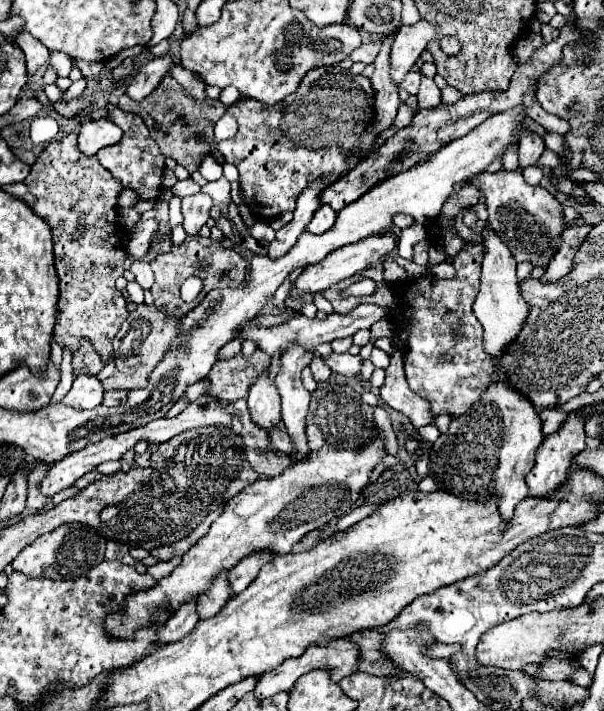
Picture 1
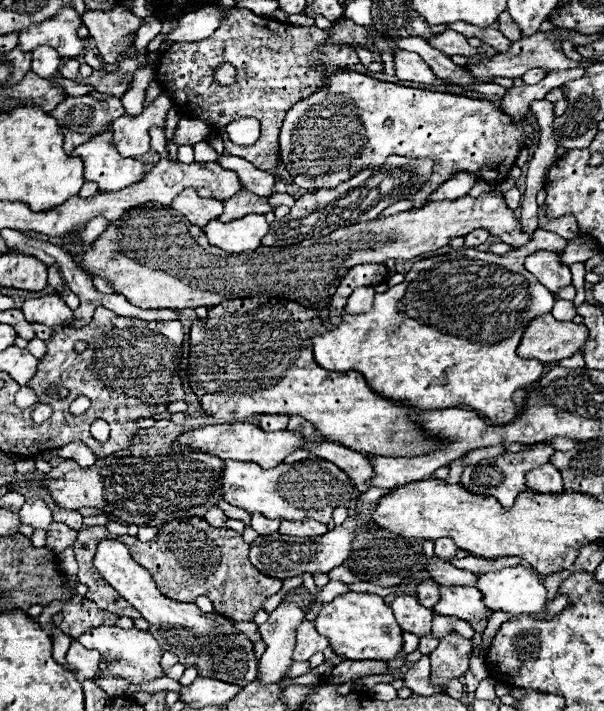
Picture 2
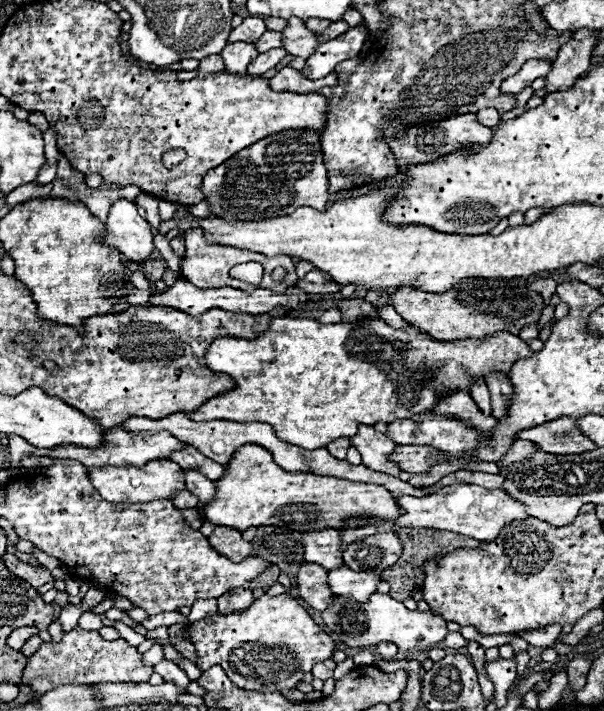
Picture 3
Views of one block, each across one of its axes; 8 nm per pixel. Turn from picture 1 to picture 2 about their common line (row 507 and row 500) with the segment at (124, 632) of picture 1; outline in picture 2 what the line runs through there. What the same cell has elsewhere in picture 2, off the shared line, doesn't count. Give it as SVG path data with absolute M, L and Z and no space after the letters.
M316 456L294 464L278 464L276 468L270 470L262 470L254 462L228 460L224 464L226 464L222 474L224 500L250 514L260 512L266 518L288 518L288 520L314 518L322 524L328 524L332 520L332 512L338 506L348 508L358 494L354 482L348 478L344 470Z

